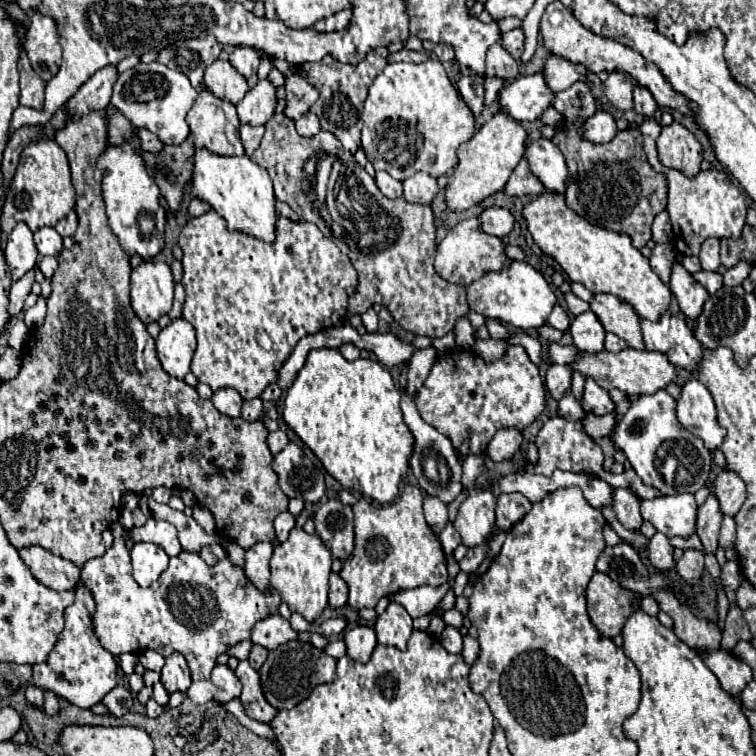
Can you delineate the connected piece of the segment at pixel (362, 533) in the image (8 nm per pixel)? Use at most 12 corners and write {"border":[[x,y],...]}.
{"border":[[424,492],[354,504],[350,608],[448,582]]}

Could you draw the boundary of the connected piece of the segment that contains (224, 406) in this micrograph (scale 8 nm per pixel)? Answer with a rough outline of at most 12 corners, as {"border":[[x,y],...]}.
{"border":[[236,390],[214,392],[212,404],[230,418],[240,416],[242,398]]}

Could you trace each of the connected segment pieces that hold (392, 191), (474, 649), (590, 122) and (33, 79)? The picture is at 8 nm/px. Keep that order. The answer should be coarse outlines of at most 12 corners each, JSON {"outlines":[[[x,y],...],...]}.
{"outlines":[[[376,172],[376,184],[388,198],[402,196],[402,182]],[[464,636],[462,658],[472,666],[480,654],[478,640]],[[604,110],[582,124],[582,136],[606,144],[616,136],[614,118]],[[20,54],[20,106],[42,110],[46,82]]]}

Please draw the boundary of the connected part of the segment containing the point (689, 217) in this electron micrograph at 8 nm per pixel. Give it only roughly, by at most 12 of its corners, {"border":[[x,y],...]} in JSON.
{"border":[[644,120],[648,162],[668,178],[674,246],[698,256],[740,238],[746,204],[726,172],[686,178],[656,156],[660,124]]}

